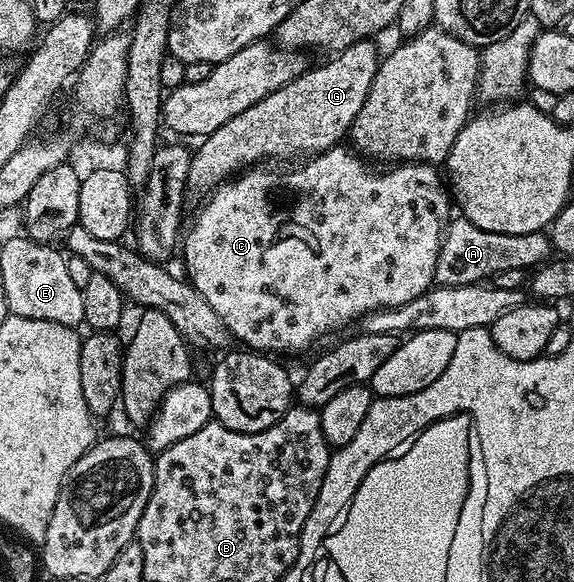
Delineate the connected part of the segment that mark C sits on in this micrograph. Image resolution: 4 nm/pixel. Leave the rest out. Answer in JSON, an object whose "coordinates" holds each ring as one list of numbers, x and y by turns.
{"coordinates":[[338,143,332,149,325,149,322,153,310,156,304,163,294,164,297,165,294,169,285,169,282,173,277,167,250,167,244,170,240,175,212,190,208,194,209,202,198,211,197,218,190,225,188,222,184,230,179,253,185,256,188,280,193,288,199,291,199,295,203,295,207,303,211,303,211,311,219,315,230,338,234,342,242,341,246,350,266,355,297,353,300,349,307,348,312,341,319,340,324,333,341,329,352,321,360,322,377,309,394,309,403,303,411,303,411,299,423,295,434,284,436,257,442,234,446,230,447,218,450,216,449,205,451,209,451,193,442,174,440,177,434,166,424,163,397,163,392,167,374,167,352,148,344,149,343,146,344,144]]}

